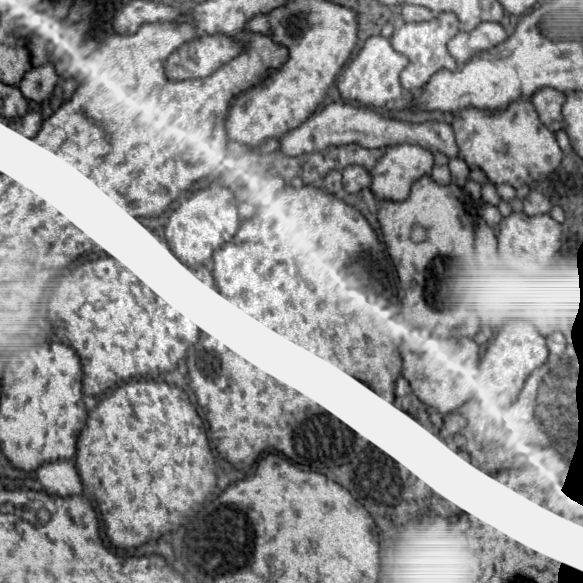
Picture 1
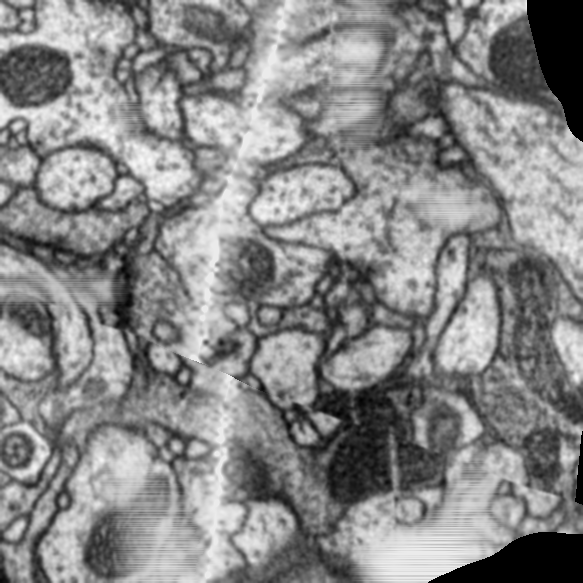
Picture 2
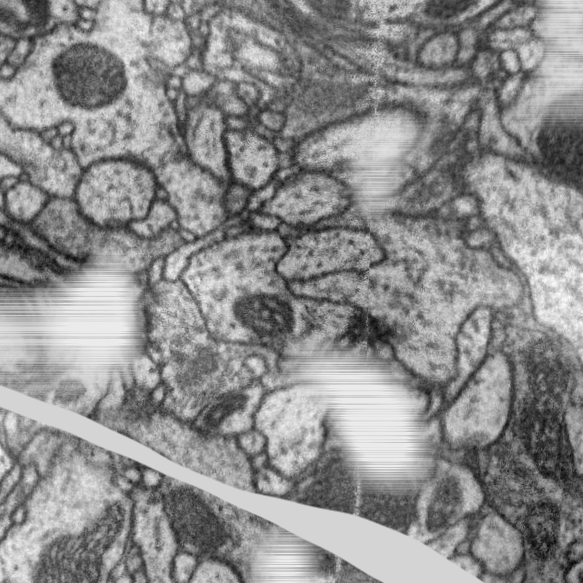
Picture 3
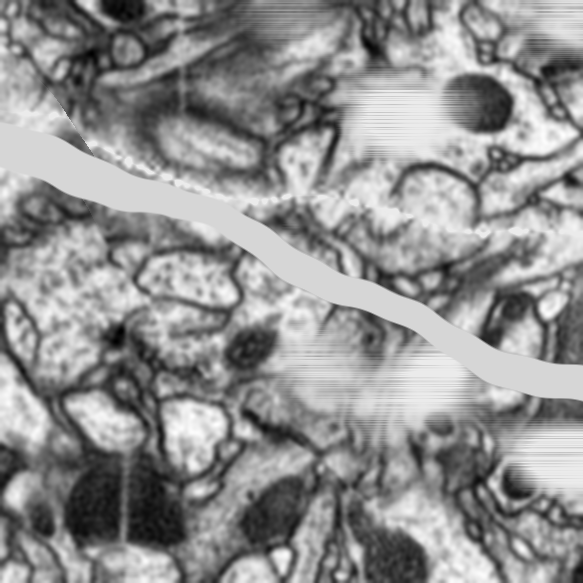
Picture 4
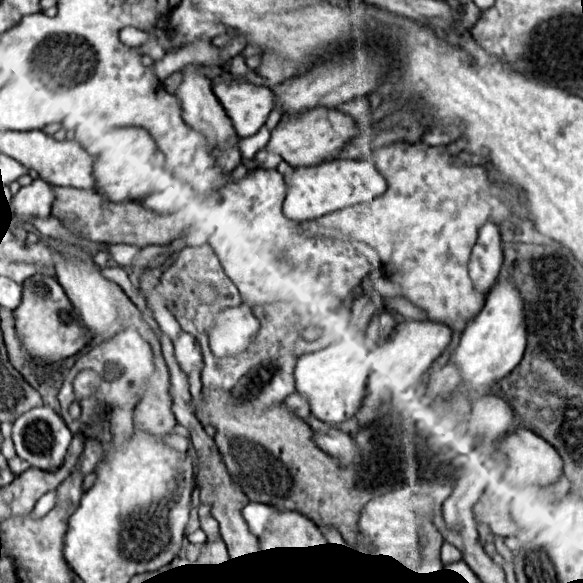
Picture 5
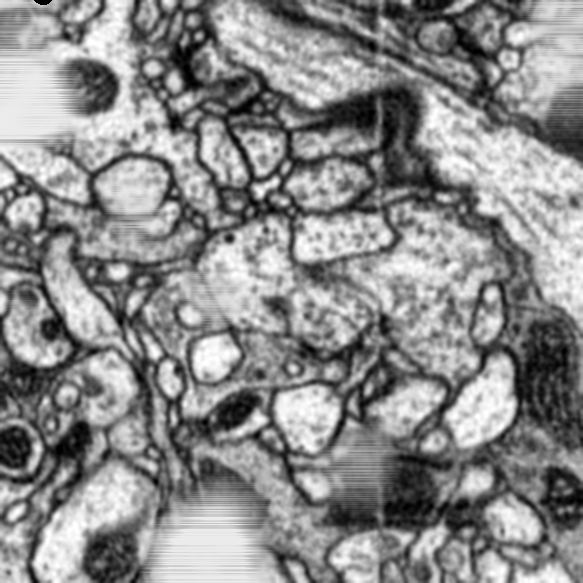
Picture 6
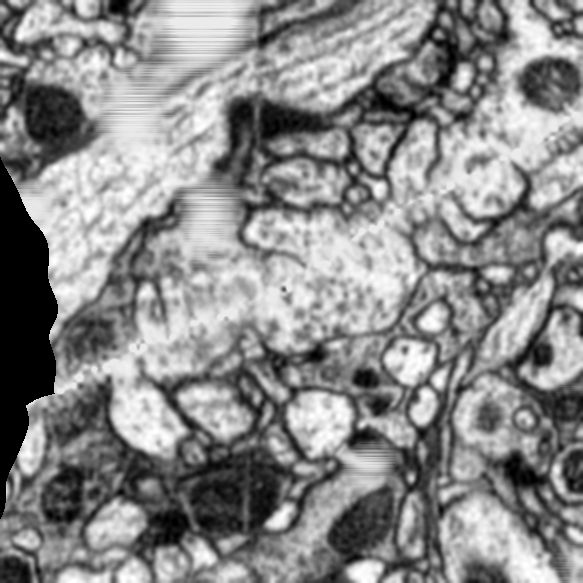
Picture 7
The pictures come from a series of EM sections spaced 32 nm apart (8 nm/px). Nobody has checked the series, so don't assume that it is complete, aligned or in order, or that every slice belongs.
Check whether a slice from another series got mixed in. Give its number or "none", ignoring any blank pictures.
1

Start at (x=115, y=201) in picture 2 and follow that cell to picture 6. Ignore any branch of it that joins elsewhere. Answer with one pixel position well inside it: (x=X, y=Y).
(x=162, y=225)

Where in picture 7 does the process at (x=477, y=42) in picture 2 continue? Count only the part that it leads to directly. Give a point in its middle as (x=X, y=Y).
(x=59, y=101)

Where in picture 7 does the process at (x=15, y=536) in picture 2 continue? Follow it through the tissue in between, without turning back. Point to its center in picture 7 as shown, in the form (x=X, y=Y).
(x=575, y=534)

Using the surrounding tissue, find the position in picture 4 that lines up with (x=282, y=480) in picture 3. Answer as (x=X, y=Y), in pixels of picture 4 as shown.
(x=196, y=483)

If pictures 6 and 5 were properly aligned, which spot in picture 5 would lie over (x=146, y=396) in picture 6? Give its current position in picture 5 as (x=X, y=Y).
(x=167, y=376)

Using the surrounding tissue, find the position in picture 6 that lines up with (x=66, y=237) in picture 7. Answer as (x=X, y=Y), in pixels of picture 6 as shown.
(x=571, y=237)

